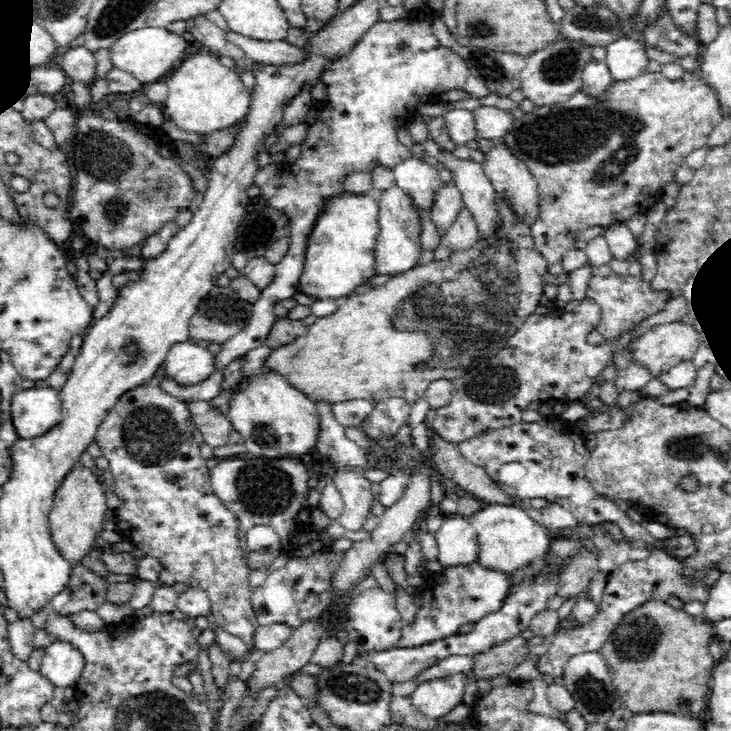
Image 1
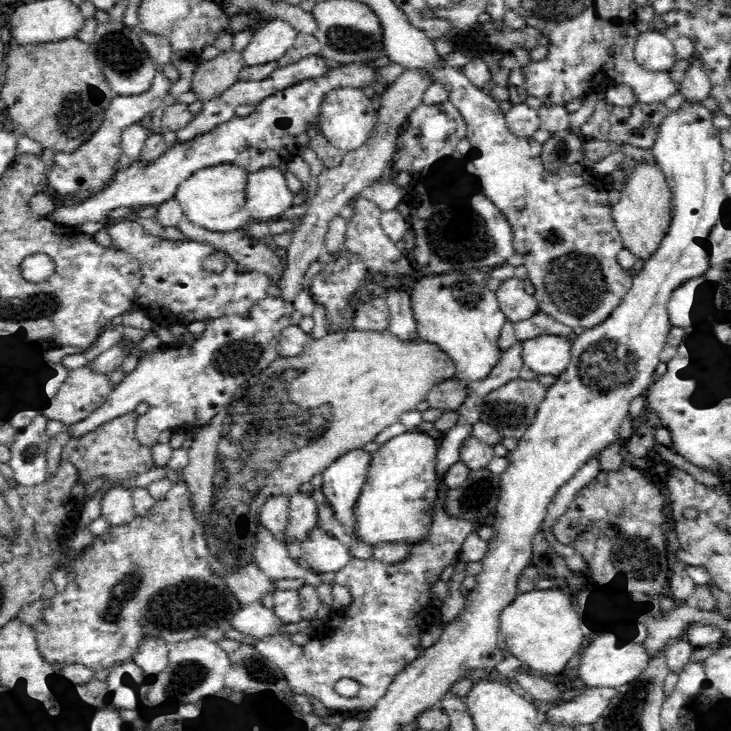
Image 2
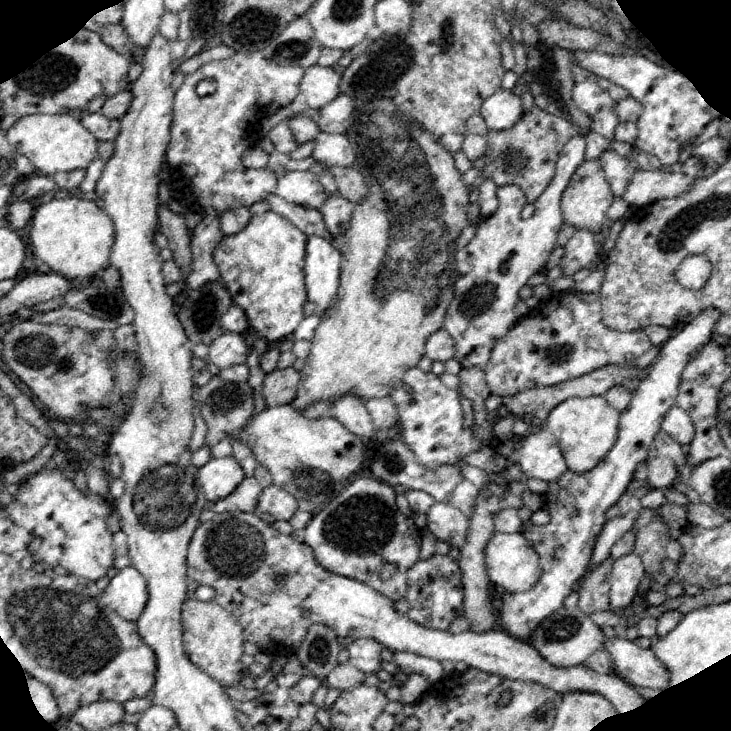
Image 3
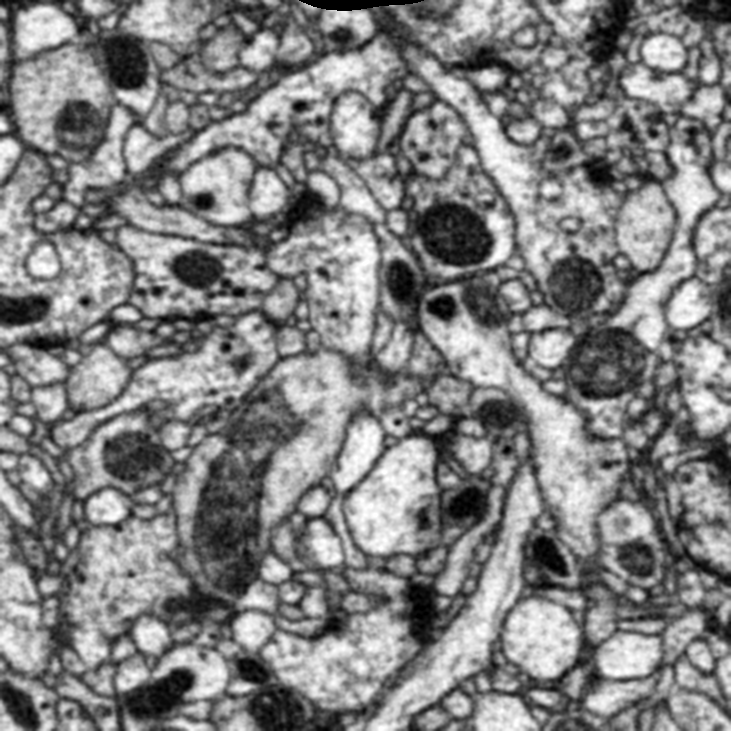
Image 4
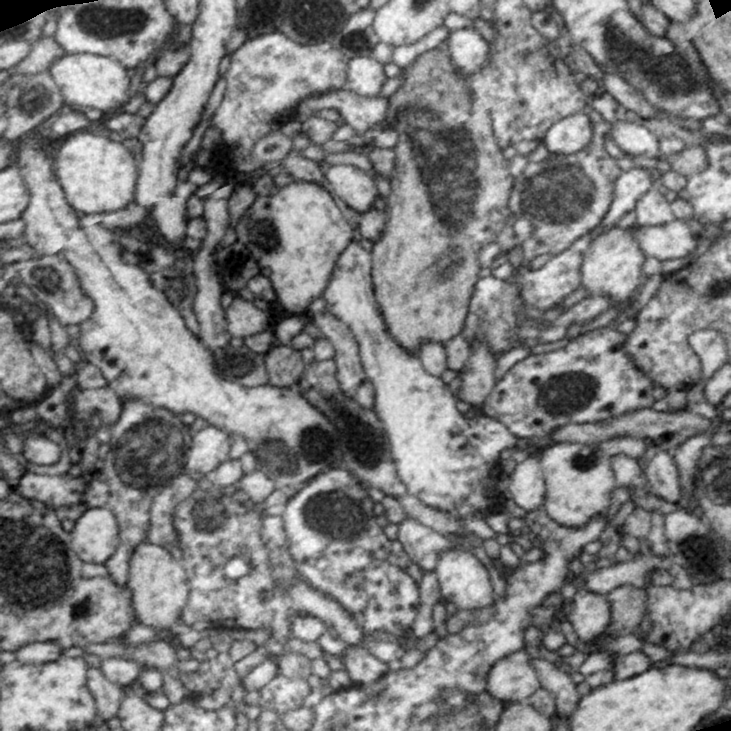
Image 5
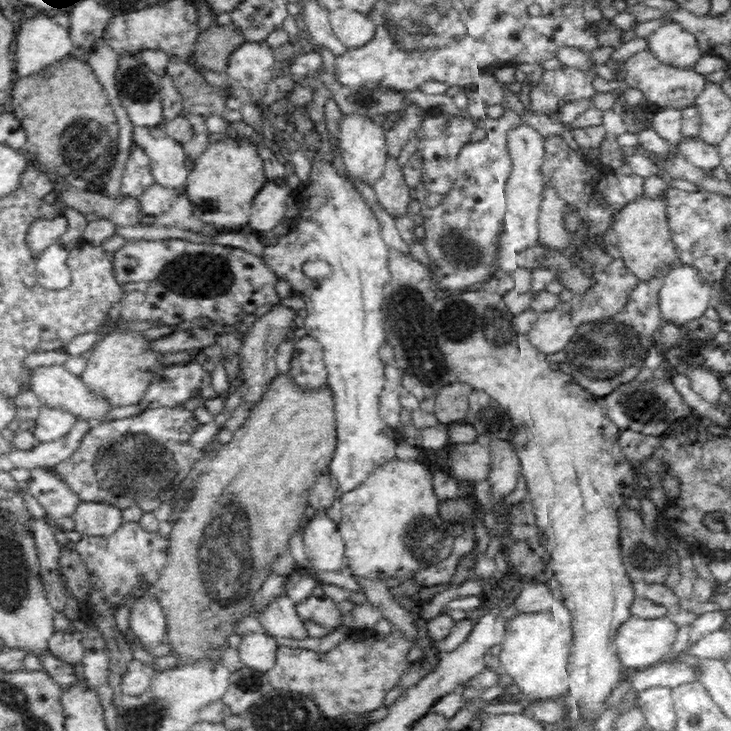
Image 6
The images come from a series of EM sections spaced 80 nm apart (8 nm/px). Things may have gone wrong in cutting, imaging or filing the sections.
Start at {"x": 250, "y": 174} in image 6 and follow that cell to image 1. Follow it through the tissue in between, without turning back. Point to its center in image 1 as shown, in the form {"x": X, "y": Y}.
{"x": 507, "y": 538}

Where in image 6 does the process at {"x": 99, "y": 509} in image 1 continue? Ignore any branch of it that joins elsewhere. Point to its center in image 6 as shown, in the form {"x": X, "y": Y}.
{"x": 645, "y": 243}

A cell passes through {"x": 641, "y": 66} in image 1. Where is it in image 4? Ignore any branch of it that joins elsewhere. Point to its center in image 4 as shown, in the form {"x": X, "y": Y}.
{"x": 132, "y": 674}

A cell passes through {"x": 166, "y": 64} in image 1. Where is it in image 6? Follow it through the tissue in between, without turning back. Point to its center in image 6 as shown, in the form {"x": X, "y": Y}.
{"x": 641, "y": 642}

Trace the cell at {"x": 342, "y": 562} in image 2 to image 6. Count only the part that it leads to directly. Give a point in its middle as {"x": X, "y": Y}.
{"x": 325, "y": 549}

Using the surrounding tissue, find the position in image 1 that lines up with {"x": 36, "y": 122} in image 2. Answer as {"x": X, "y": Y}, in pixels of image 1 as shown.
{"x": 680, "y": 628}

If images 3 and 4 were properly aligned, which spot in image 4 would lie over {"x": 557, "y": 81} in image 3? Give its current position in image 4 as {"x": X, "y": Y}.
{"x": 50, "y": 500}

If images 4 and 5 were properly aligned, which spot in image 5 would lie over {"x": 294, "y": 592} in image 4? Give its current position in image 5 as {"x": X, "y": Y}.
{"x": 343, "y": 132}

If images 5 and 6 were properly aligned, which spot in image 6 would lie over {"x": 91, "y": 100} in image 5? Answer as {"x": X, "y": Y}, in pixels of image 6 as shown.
{"x": 520, "y": 722}

